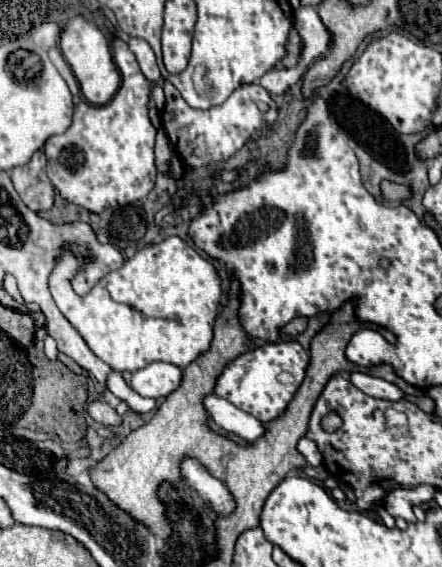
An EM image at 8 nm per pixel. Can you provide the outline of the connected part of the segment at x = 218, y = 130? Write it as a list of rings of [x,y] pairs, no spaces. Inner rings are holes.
[[[164,82],[164,94],[166,94],[166,104],[160,114],[164,130],[174,152],[184,160],[184,166],[190,172],[200,166],[216,166],[226,162],[246,144],[246,140],[254,132],[274,124],[278,118],[276,102],[258,84],[240,86],[230,94],[230,98],[224,104],[208,110],[196,110],[188,106],[180,96],[180,92],[170,82]]]

